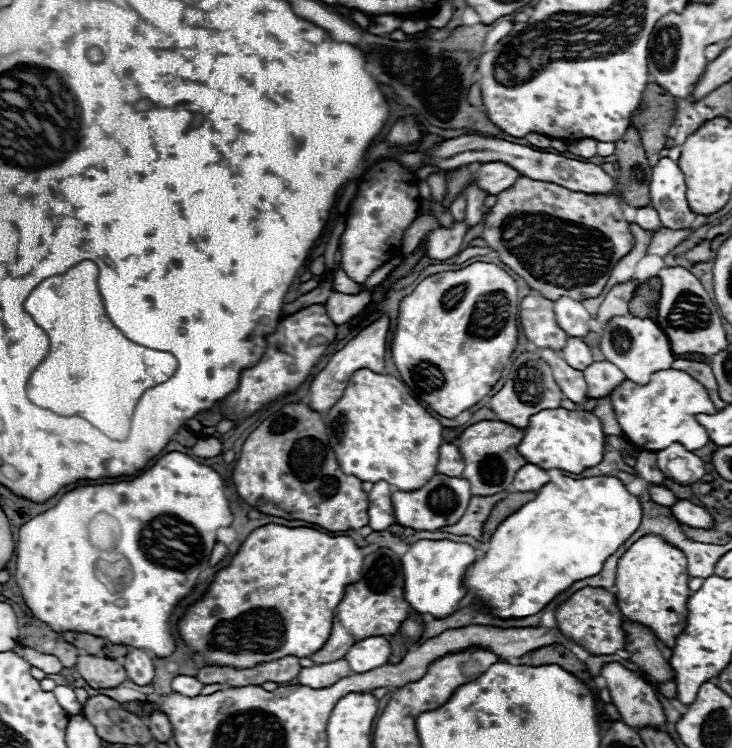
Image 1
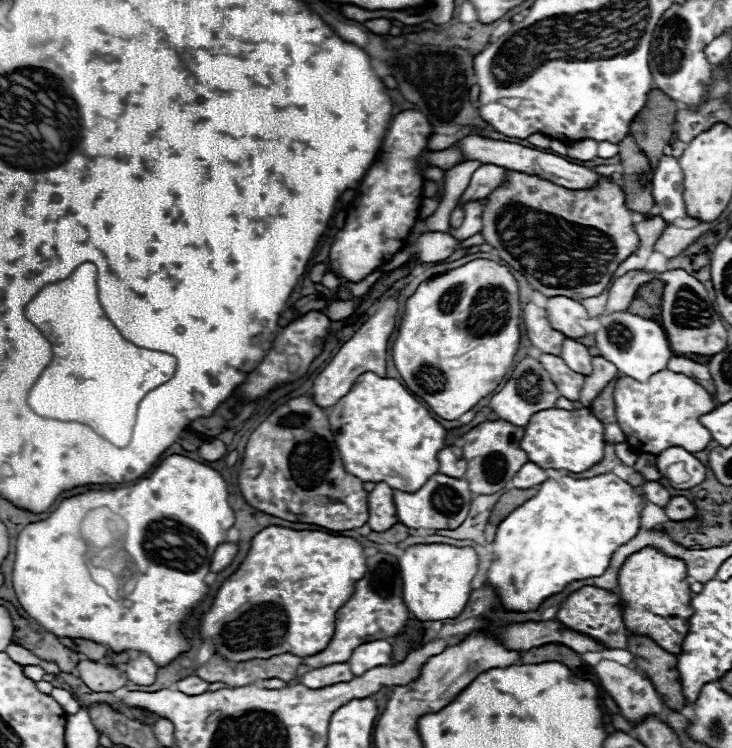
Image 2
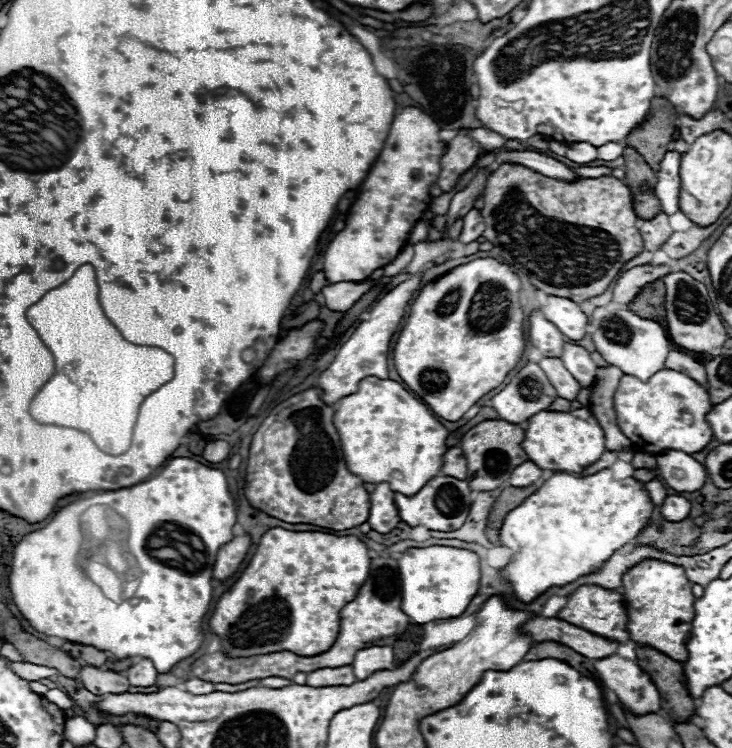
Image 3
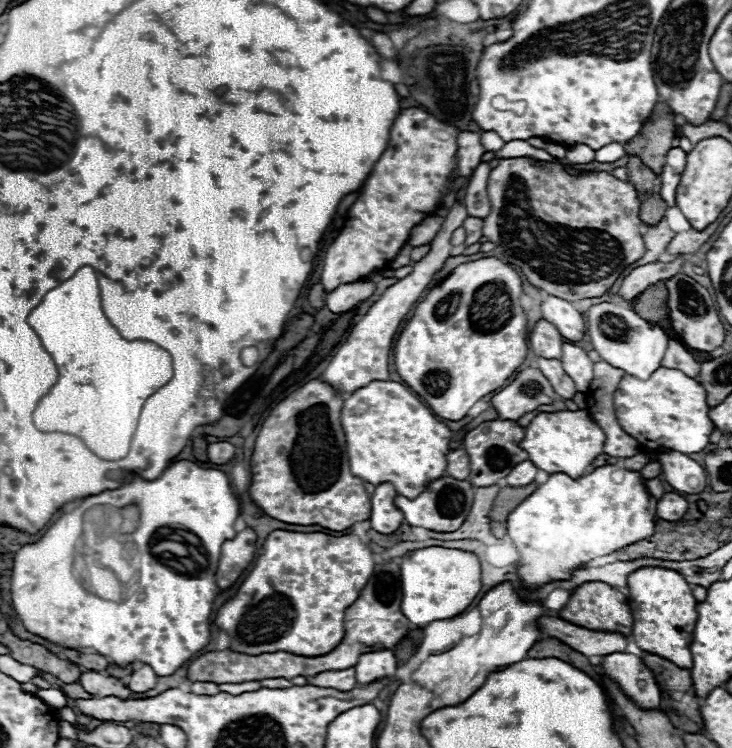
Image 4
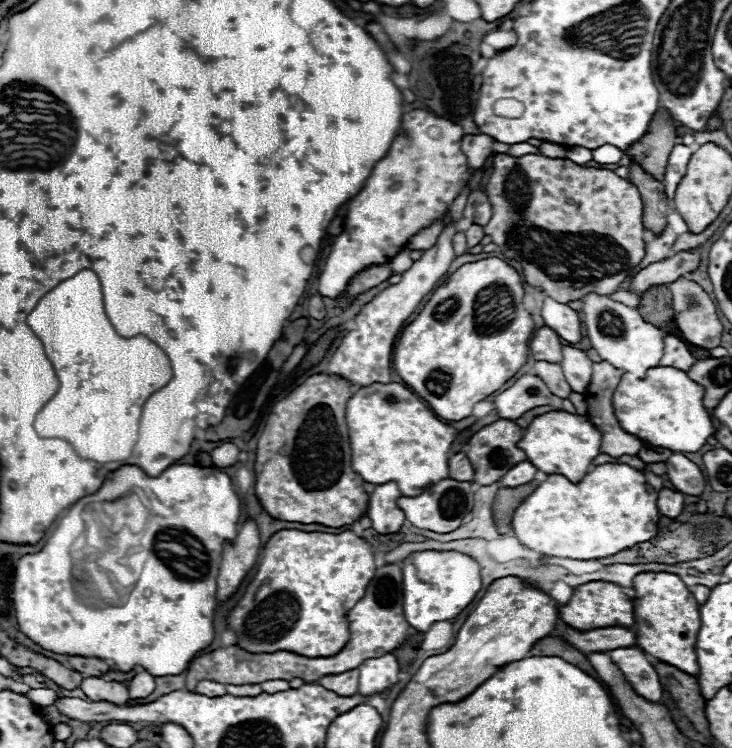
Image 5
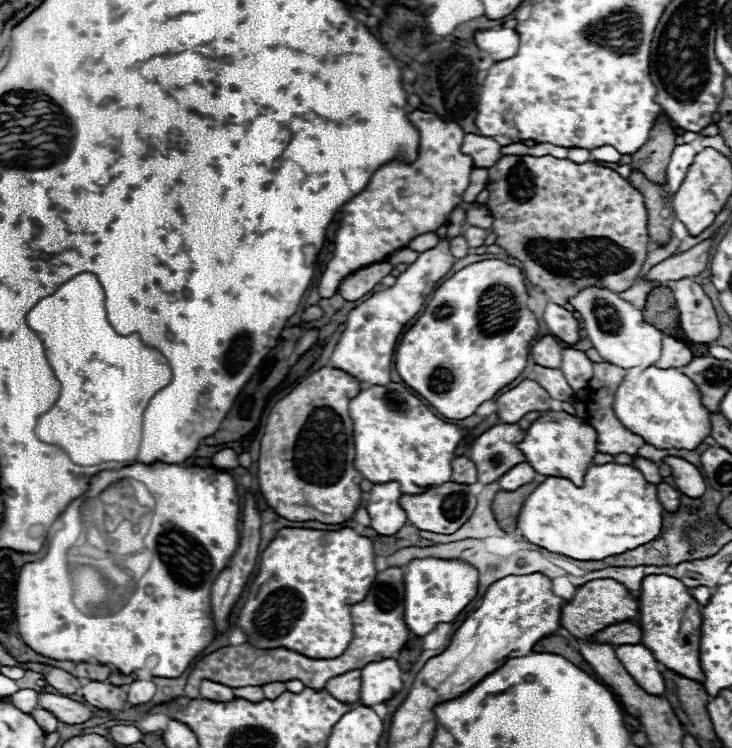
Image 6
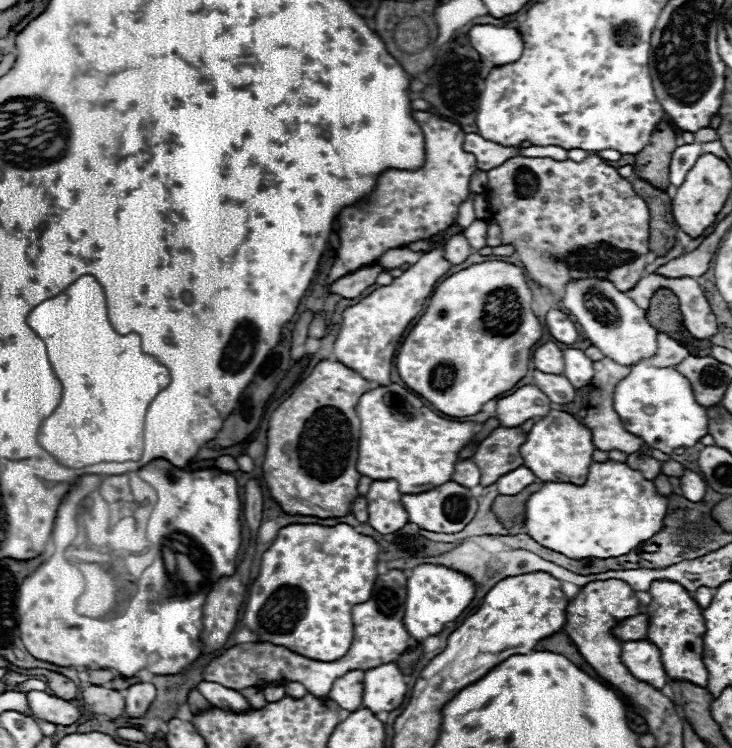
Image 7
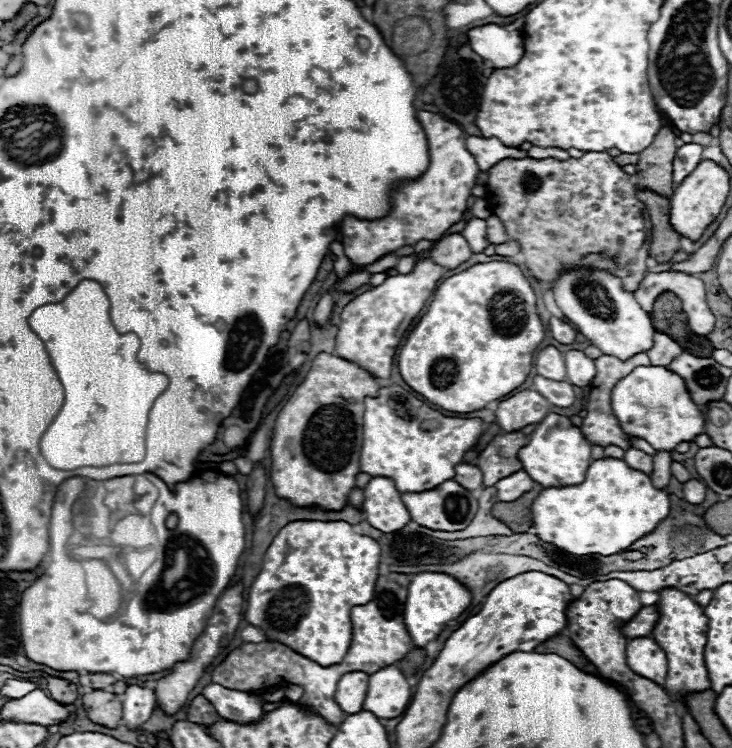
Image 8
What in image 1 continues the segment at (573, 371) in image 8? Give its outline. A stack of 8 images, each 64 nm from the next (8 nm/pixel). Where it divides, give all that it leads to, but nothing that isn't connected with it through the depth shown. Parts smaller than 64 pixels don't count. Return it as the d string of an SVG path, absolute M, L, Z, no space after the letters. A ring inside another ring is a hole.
M572 336L566 340L566 346L562 348L562 356L576 370L586 370L594 362L590 346L584 344L580 338L572 338Z

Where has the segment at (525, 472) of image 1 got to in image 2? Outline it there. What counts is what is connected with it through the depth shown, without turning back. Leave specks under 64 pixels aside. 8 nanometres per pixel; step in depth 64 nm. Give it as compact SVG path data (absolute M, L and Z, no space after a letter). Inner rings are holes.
M526 462L518 472L516 476L512 478L512 486L514 488L520 488L520 490L526 490L528 486L538 486L542 484L544 480L548 480L546 476L546 470L536 466L534 462Z

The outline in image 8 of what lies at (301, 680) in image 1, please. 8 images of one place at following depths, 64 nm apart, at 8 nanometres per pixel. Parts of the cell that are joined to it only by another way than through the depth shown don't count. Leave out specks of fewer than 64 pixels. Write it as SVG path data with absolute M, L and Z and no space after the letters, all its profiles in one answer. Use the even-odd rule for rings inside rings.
M348 672L338 680L334 700L344 712L348 714L358 712L358 702L364 702L366 698L368 676L364 672Z

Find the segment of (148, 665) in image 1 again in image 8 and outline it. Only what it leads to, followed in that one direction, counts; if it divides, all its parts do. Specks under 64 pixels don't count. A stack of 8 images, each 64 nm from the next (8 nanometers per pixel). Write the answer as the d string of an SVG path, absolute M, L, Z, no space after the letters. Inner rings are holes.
M128 686L122 694L122 720L130 730L138 730L152 714L156 692L152 688Z

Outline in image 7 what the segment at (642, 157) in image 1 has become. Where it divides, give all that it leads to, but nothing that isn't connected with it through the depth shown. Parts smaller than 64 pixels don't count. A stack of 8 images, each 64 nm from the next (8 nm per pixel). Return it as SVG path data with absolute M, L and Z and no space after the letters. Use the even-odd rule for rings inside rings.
M634 178L632 186L650 208L650 250L664 256L676 242L676 226L670 206L672 198L642 178Z

